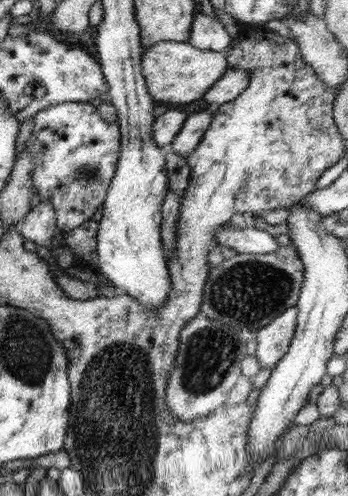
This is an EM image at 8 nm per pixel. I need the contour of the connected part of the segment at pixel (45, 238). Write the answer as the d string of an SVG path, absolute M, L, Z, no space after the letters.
M36 201L28 216L17 223L16 228L26 240L50 249L52 239L59 231L56 224L55 208L49 202Z

